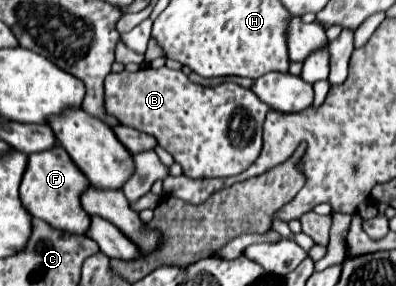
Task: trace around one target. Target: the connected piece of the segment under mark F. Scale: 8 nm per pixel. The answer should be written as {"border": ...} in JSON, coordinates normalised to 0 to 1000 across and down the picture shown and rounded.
{"border":[[[139,507],[139,521],[73,542],[68,591],[53,633],[53,661],[48,661],[48,689],[78,759],[109,766],[139,801],[210,822],[225,787],[225,752],[210,738],[199,710],[199,682],[210,675],[210,661],[220,661],[220,640],[225,640],[220,619],[194,591],[194,577],[154,521],[154,507]]]}

